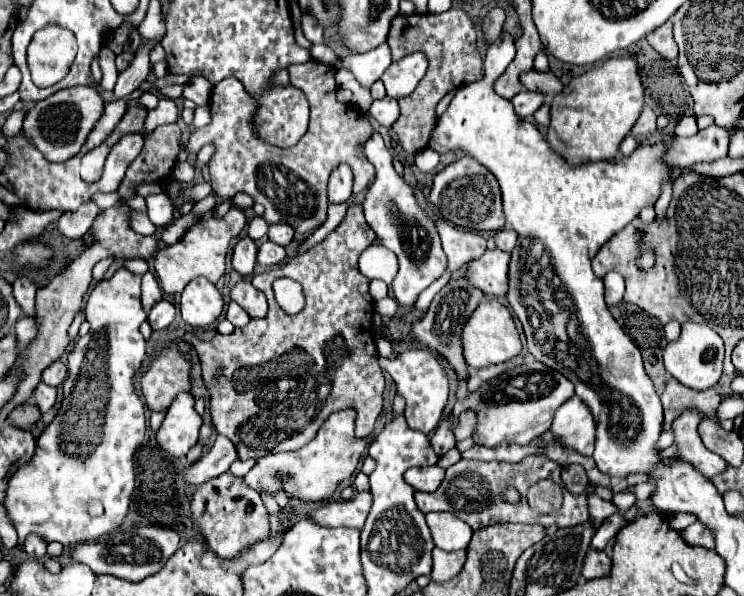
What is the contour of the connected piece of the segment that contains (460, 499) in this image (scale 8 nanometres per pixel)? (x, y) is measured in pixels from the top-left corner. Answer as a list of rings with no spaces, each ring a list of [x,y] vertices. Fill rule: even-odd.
[[[527,456],[517,464],[511,462],[481,462],[481,460],[459,460],[457,464],[447,468],[445,480],[433,494],[429,492],[415,492],[417,506],[423,514],[427,512],[451,512],[463,522],[467,522],[473,530],[481,530],[495,522],[521,522],[531,524],[531,508],[525,500],[529,484],[551,478],[553,482],[561,482],[561,466],[545,456]],[[505,486],[513,486],[519,490],[519,504],[503,502],[501,490]]]

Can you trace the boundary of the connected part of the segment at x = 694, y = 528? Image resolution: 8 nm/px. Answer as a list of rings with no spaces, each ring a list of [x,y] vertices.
[[[695,522],[691,526],[687,526],[683,532],[683,540],[689,544],[689,546],[703,546],[707,550],[713,550],[713,534],[701,524],[701,522]]]

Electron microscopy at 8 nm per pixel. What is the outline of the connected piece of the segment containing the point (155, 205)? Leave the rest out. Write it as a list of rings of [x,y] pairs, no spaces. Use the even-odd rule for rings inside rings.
[[[165,192],[161,194],[150,195],[145,198],[147,202],[147,212],[149,212],[149,218],[155,226],[163,228],[167,224],[173,222],[173,216],[175,216],[175,206],[173,202],[169,200],[169,196]]]

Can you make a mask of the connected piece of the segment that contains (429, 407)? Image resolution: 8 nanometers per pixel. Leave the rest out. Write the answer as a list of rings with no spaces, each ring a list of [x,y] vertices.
[[[415,348],[415,350],[405,350],[395,358],[379,358],[379,364],[385,372],[391,374],[391,378],[397,384],[397,392],[407,402],[405,408],[407,424],[415,430],[431,434],[441,420],[449,395],[448,378],[439,360],[439,354],[429,348]]]

